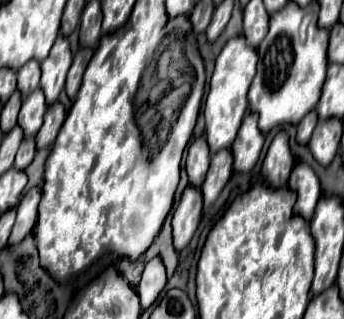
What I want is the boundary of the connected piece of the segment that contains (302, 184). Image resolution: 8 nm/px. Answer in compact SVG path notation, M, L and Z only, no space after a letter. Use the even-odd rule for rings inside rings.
M298 161L292 169L292 177L288 181L288 187L298 193L298 201L294 205L294 211L298 215L302 215L304 219L310 219L314 215L316 201L322 195L320 181L318 181L316 173L312 171L312 167L306 165L304 161Z

